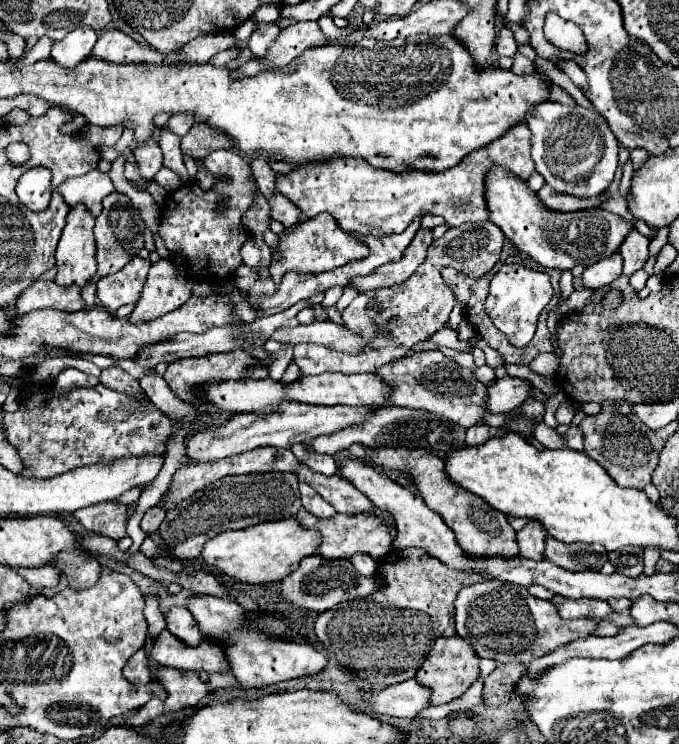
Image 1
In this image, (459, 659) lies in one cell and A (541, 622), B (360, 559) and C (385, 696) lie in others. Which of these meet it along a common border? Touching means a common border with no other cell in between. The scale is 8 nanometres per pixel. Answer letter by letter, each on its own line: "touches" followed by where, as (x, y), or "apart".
A: touches (469, 642)
B: apart
C: touches (425, 686)

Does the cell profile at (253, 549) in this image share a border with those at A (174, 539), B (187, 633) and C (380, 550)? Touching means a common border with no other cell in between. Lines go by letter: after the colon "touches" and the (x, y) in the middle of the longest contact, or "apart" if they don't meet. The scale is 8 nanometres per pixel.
A: touches (242, 528)
B: apart
C: touches (313, 529)

